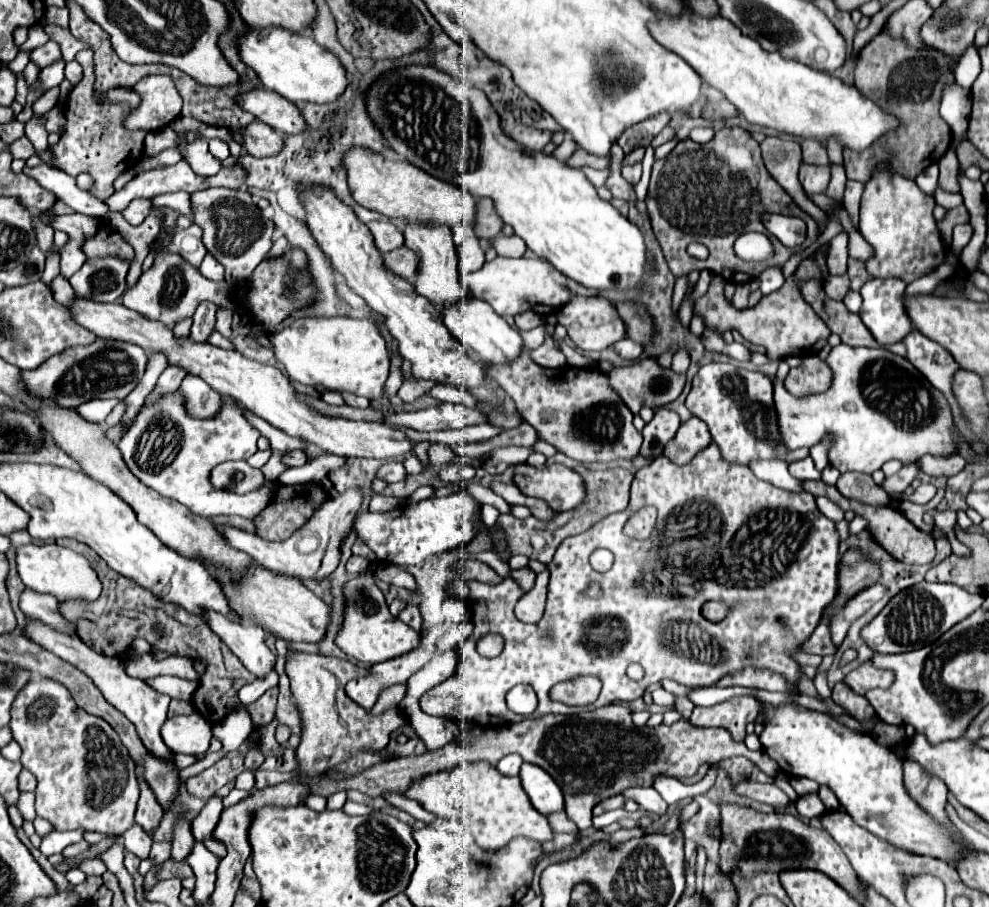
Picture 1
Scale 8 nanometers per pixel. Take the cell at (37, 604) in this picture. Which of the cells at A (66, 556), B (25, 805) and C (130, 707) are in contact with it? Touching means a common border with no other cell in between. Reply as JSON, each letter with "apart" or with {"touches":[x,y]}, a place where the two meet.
{"A":{"touches":[42,593]},"B":"apart","C":{"touches":[51,627]}}

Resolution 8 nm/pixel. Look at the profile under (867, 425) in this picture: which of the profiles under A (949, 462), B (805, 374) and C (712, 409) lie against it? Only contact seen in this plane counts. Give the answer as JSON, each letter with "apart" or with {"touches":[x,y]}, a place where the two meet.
{"A":{"touches":[936,454]},"B":{"touches":[815,392]},"C":{"touches":[777,417]}}

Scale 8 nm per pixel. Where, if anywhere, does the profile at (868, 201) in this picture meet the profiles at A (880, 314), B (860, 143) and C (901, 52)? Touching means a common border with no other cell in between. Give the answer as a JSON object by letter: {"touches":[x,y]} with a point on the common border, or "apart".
{"A":{"touches":[889,278]},"B":"apart","C":{"touches":[894,172]}}

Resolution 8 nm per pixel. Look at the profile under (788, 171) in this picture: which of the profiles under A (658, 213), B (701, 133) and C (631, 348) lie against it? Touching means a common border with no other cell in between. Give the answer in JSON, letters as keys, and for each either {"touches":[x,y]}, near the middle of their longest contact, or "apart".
{"A":{"touches":[783,188]},"B":"apart","C":"apart"}

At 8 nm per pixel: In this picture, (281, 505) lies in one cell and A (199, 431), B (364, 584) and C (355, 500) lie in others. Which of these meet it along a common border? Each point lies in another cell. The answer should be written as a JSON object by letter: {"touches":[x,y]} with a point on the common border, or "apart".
{"A":{"touches":[263,510]},"B":"apart","C":{"touches":[294,531]}}

